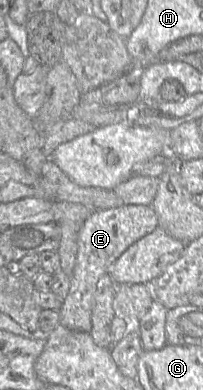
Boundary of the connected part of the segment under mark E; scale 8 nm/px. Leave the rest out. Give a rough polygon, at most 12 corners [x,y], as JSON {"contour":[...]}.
{"contour":[[151,205],[92,210],[59,324],[90,333],[109,269],[157,227]]}

